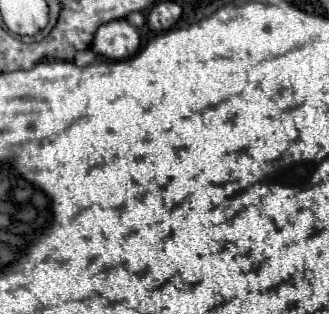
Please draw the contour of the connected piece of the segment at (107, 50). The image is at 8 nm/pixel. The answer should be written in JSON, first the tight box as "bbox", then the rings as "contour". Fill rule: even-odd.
{"bbox":[92,21,140,61],"contour":[[[110,21],[108,25],[102,25],[96,31],[92,51],[96,55],[102,55],[106,59],[122,61],[132,57],[140,47],[140,35],[138,31],[126,21]]]}

